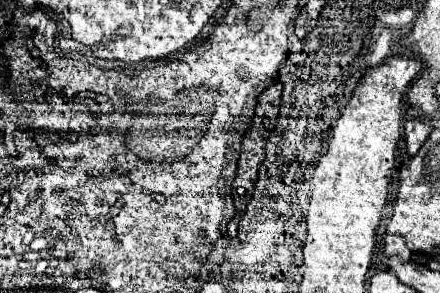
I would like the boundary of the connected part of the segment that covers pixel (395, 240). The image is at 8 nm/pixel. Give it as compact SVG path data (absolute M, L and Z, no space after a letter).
M387 235L387 239L385 239L385 255L387 257L399 255L403 261L411 259L411 251L407 249L405 241L401 239L401 235Z

